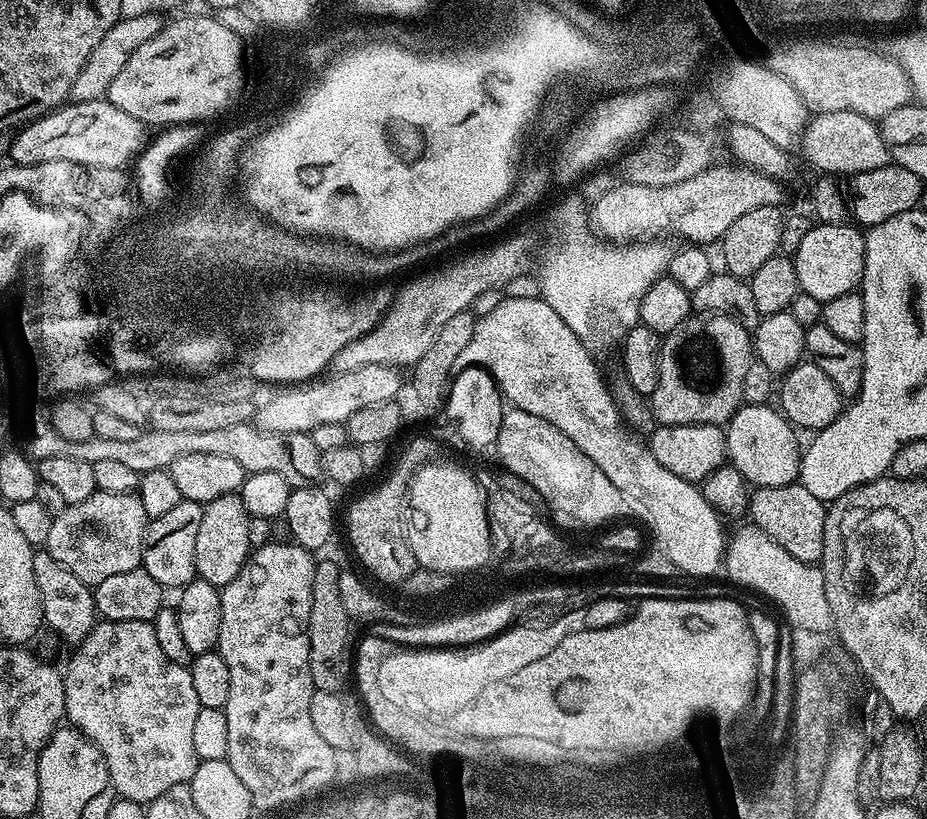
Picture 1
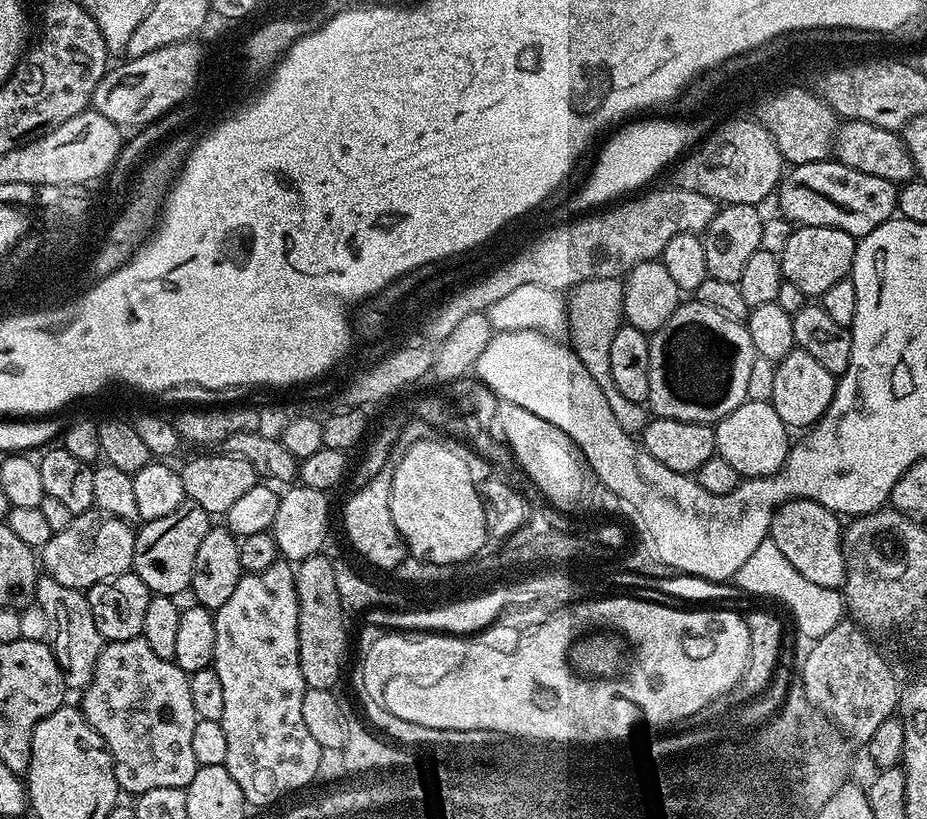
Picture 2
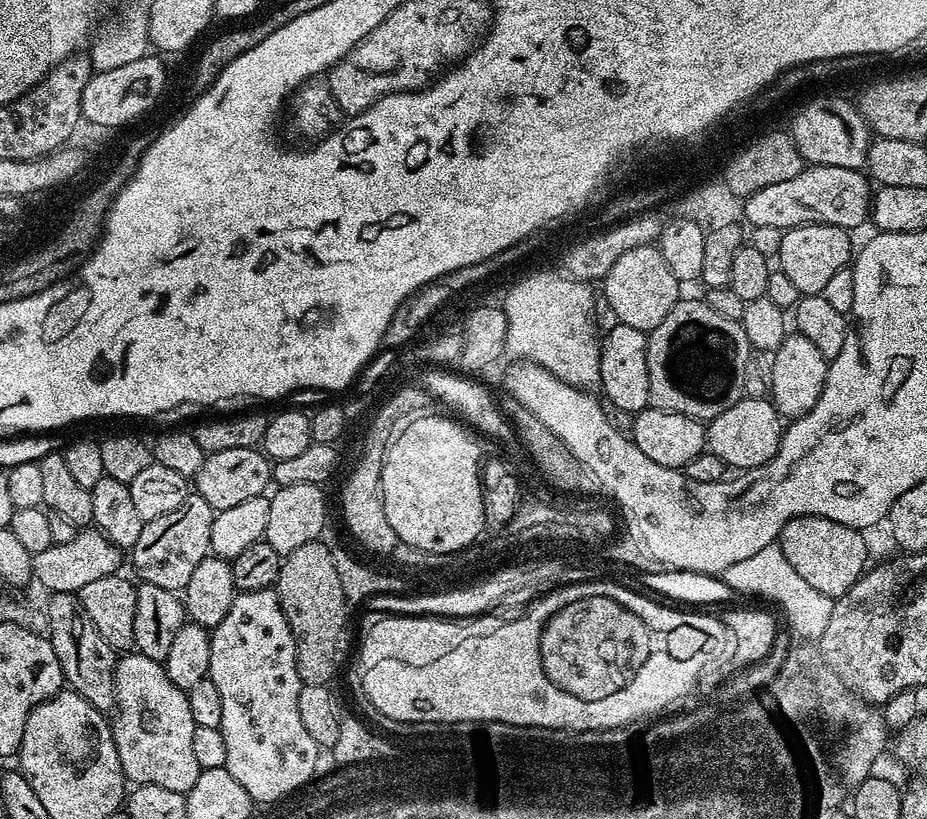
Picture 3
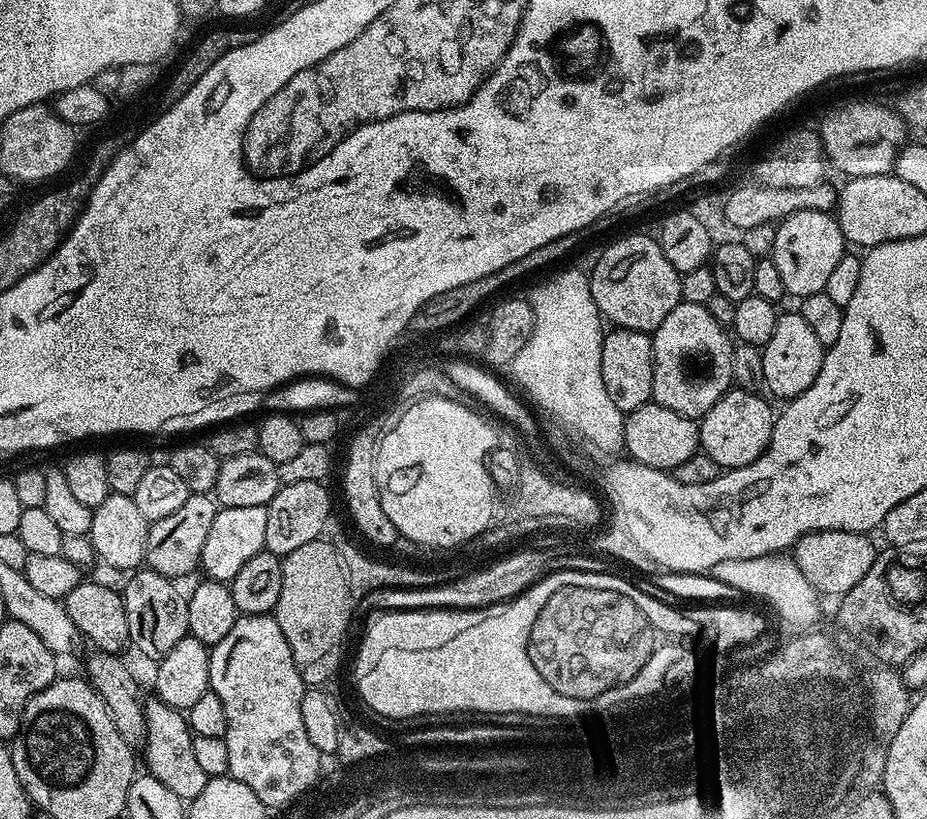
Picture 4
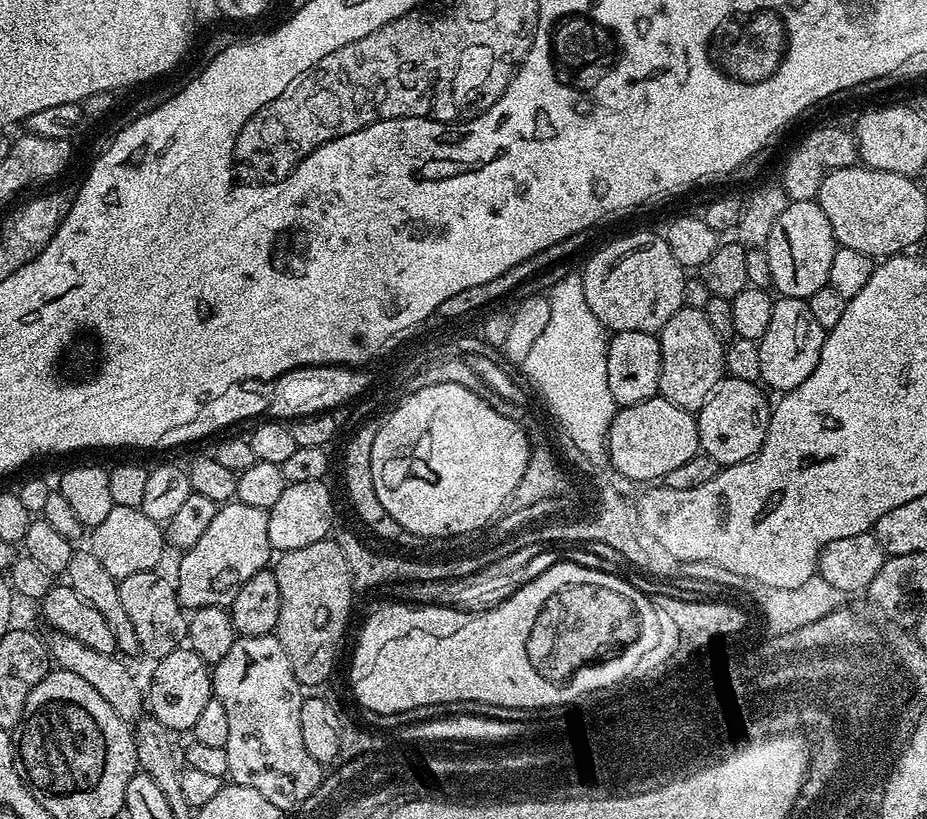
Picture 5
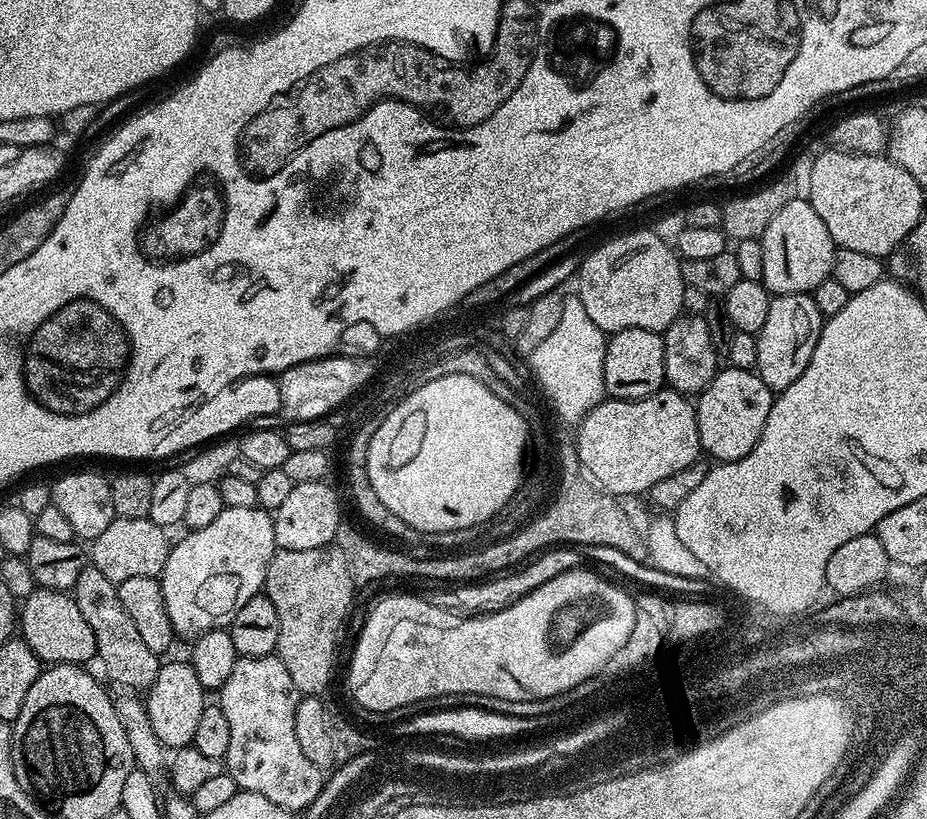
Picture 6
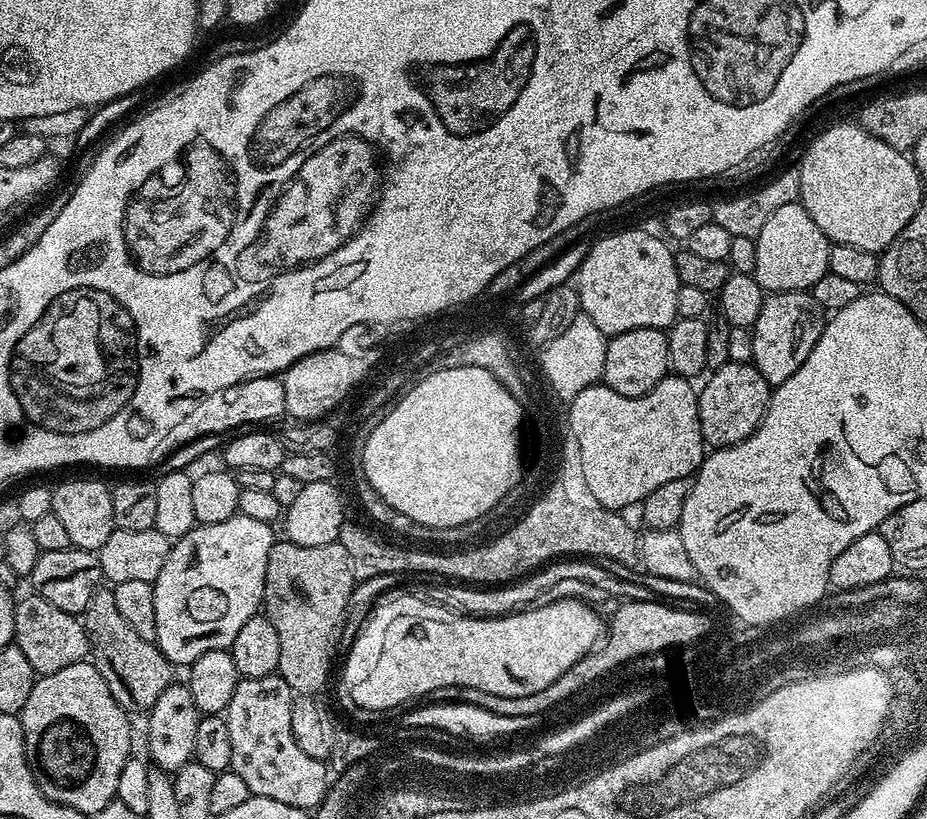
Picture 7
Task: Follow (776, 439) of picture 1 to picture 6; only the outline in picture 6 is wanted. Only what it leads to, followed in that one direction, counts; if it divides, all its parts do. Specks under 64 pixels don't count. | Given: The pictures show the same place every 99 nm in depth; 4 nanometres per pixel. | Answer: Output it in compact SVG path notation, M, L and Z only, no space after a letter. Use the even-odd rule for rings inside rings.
M721 367L695 401L698 438L703 455L713 456L713 461L725 464L746 458L746 454L758 446L762 430L766 430L766 418L770 418L773 399L772 388L766 386L753 369Z

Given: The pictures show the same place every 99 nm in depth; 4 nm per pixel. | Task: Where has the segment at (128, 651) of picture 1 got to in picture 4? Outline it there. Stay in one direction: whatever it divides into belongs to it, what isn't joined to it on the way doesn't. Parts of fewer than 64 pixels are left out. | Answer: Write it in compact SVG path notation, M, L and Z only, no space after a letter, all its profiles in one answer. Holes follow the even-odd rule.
M152 698L145 703L144 717L146 734L142 751L144 760L148 763L147 775L158 778L162 786L170 786L170 790L174 790L180 800L191 802L198 798L198 794L202 794L202 786L206 786L210 777L194 759L193 735L188 728L185 713L181 709L166 706L159 698Z

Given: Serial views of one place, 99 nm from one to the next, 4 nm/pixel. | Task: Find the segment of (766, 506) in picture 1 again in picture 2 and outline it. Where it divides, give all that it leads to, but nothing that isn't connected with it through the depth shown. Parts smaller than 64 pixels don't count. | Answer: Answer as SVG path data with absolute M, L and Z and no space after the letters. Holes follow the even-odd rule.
M787 500L772 515L770 539L778 550L802 574L802 578L817 586L843 589L846 578L846 558L844 557L844 538L842 520L837 513L813 500Z

